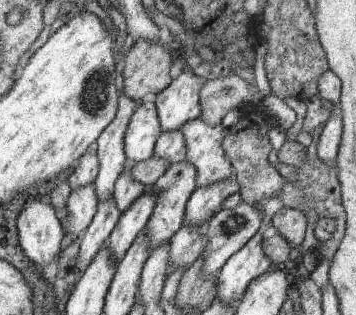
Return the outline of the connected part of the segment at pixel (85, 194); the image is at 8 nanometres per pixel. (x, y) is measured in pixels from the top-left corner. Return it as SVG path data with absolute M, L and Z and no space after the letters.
M94 183L72 189L67 199L68 219L66 219L66 235L69 237L81 236L90 225L97 211L98 197Z

